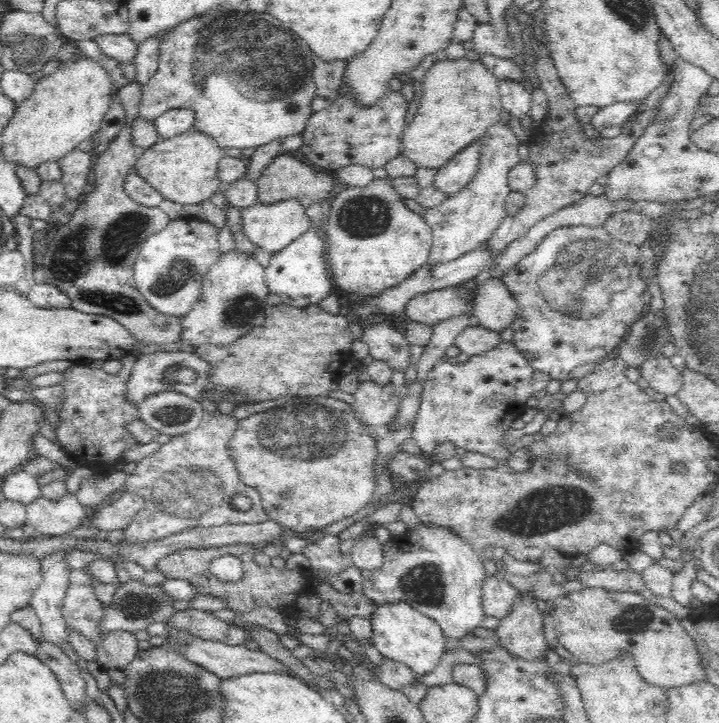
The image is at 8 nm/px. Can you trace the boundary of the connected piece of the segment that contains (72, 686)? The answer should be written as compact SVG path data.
M38 638L37 657L55 674L62 691L74 707L87 704L86 682L80 674L78 665L72 663L62 647Z

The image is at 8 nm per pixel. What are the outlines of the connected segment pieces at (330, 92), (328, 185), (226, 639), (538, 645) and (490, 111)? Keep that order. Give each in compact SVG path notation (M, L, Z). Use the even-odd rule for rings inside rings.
M319 57L313 58L313 81L318 96L327 99L338 96L347 64L344 60L324 62Z
M284 152L270 162L270 164L260 174L256 180L258 186L259 203L274 205L278 202L296 199L300 205L308 208L312 204L327 205L330 200L329 192L335 185L337 179L334 175L322 174L312 168L301 157L292 157L289 153Z
M189 607L183 611L177 611L174 616L168 618L171 631L184 629L190 631L198 638L218 640L232 646L242 646L247 641L246 631L232 622L219 620L210 611Z
M520 594L520 598L514 602L514 606L512 606L512 610L508 612L508 616L505 616L503 619L500 619L500 622L496 628L496 637L498 639L499 646L505 648L510 654L513 654L516 658L523 658L524 660L544 660L546 657L546 638L544 637L544 622L542 619L542 613L534 606L534 600L538 600L538 598L534 598L533 595Z
M440 58L425 72L422 98L415 117L405 126L401 154L420 168L437 168L450 162L455 154L472 141L480 139L486 130L500 120L503 104L499 80L481 61Z

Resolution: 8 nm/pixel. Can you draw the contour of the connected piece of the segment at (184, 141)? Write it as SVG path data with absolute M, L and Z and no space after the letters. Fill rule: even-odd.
M190 129L174 138L160 139L154 146L142 150L134 170L164 199L180 205L195 205L209 200L220 187L219 162L224 156L226 152L212 135Z

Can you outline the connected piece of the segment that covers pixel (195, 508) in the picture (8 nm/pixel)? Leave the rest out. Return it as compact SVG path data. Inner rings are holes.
M219 410L214 415L206 413L200 427L193 432L174 437L168 444L164 444L160 451L153 456L144 458L137 463L136 472L130 475L126 485L122 488L126 494L136 494L144 499L144 508L136 514L136 518L122 530L124 539L120 544L138 544L167 538L172 534L184 532L192 527L213 527L224 524L258 524L268 520L268 514L264 511L260 493L254 487L249 487L239 480L238 470L232 456L229 445L236 433L239 421L234 414L223 415ZM242 493L252 499L252 508L247 513L236 510L230 499L236 494Z

